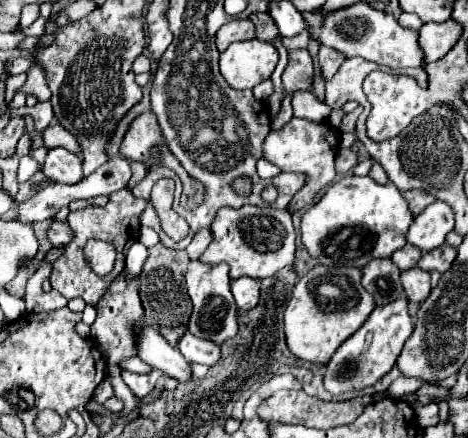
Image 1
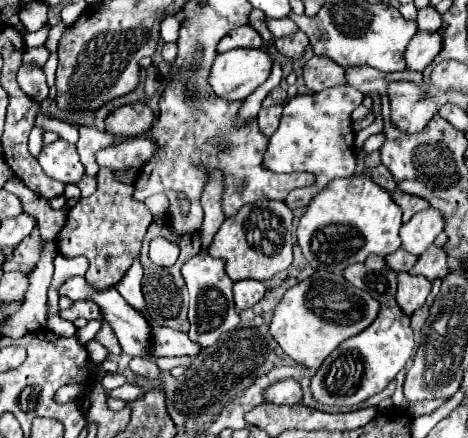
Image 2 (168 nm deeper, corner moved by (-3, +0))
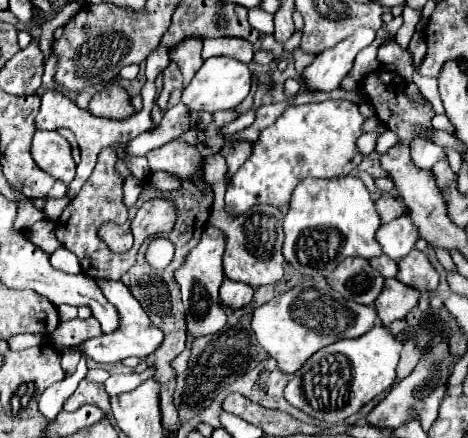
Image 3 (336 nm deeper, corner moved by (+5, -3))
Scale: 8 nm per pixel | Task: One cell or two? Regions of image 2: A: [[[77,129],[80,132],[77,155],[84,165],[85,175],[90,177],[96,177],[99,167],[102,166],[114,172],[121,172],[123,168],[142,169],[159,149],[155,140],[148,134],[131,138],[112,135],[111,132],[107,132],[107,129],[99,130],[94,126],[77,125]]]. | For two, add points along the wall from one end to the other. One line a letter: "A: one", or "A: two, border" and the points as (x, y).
A: two, border (131, 138), (103, 147), (96, 154), (96, 163), (99, 166)

